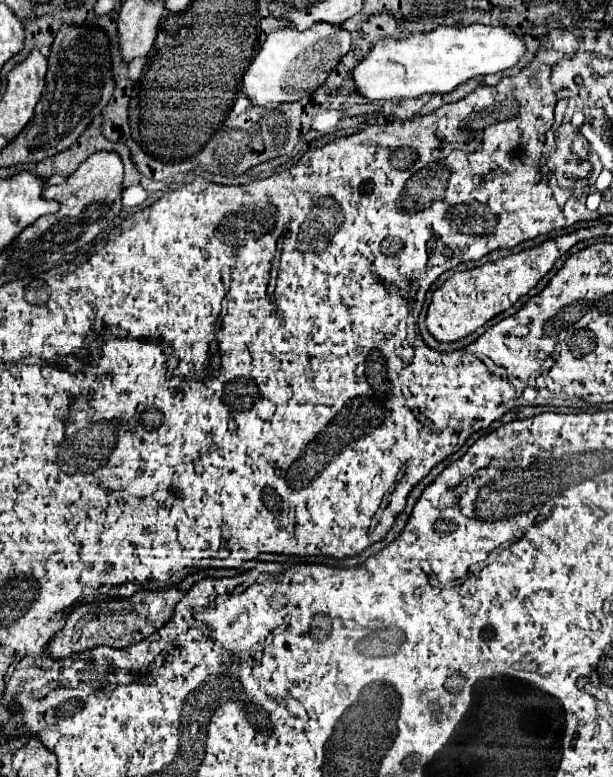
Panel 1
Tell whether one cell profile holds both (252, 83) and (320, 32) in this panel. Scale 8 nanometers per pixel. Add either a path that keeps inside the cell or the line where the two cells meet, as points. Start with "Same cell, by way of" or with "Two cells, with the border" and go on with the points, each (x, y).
Same cell, by way of (284, 62)

